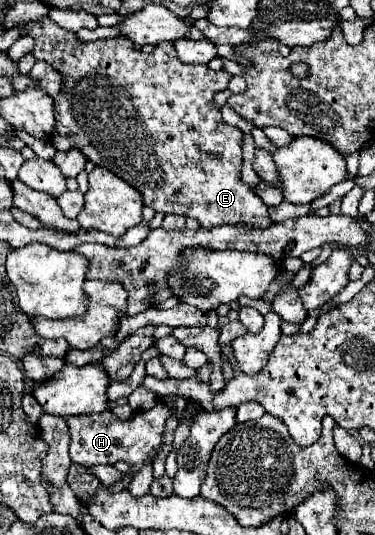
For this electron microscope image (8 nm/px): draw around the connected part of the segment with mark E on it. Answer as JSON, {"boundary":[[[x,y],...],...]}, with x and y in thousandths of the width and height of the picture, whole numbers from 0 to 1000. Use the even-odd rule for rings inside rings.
{"boundary":[[[133,32],[48,43],[48,50],[59,65],[91,73],[91,107],[133,118],[165,140],[165,166],[144,181],[149,237],[139,245],[139,271],[155,282],[208,275],[251,308],[293,316],[363,350],[384,364],[389,387],[437,402],[517,406],[544,428],[587,421],[709,428],[731,417],[715,387],[640,335],[645,245],[597,230],[571,193],[571,178],[608,166],[608,151],[619,148],[608,133],[565,133],[555,121],[491,121],[469,103],[464,77],[432,77],[405,99],[384,99],[357,92],[347,73],[219,80],[192,58],[155,50]]]}

